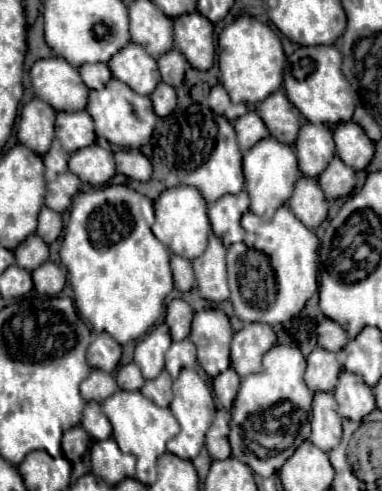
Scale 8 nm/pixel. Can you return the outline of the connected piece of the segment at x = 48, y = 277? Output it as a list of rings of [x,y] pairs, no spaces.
[[[47,260],[43,266],[39,266],[37,270],[33,270],[33,284],[35,290],[39,294],[47,294],[47,296],[57,296],[63,286],[65,286],[65,272],[51,260]]]

